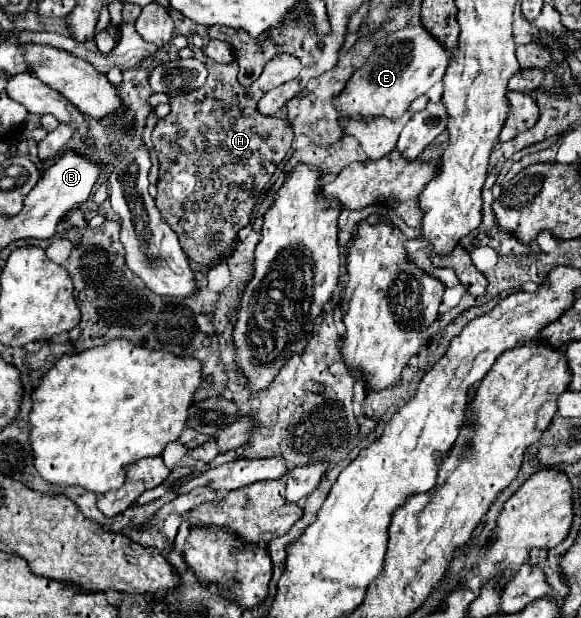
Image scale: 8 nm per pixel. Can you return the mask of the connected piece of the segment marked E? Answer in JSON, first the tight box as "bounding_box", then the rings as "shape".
{"bounding_box":[332,23,450,123],"shape":[[[422,23],[416,27],[404,27],[394,33],[394,41],[390,45],[380,45],[372,51],[366,63],[352,73],[342,93],[332,97],[332,103],[344,117],[362,123],[378,117],[398,119],[408,111],[416,97],[424,95],[444,77],[448,61],[450,57],[446,49],[432,35],[428,35],[428,31],[424,31]]]}

